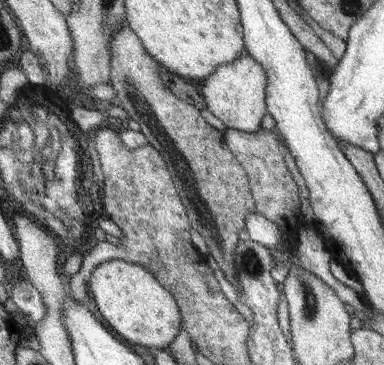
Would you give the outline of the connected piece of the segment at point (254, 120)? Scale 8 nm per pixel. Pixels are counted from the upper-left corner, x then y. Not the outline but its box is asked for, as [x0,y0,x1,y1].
[199,53,267,133]

